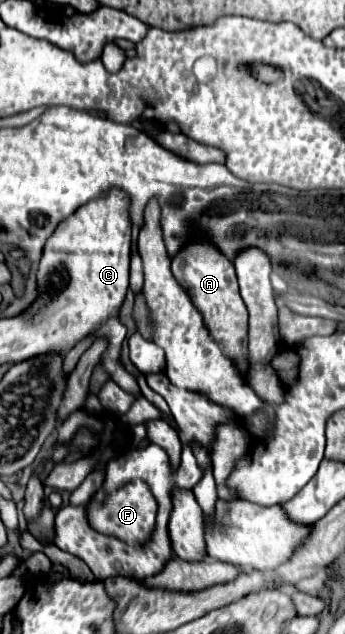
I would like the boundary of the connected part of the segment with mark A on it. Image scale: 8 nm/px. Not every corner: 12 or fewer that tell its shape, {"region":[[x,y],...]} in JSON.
{"region":[[209,243],[171,259],[209,335],[247,357],[247,307],[233,263]]}

